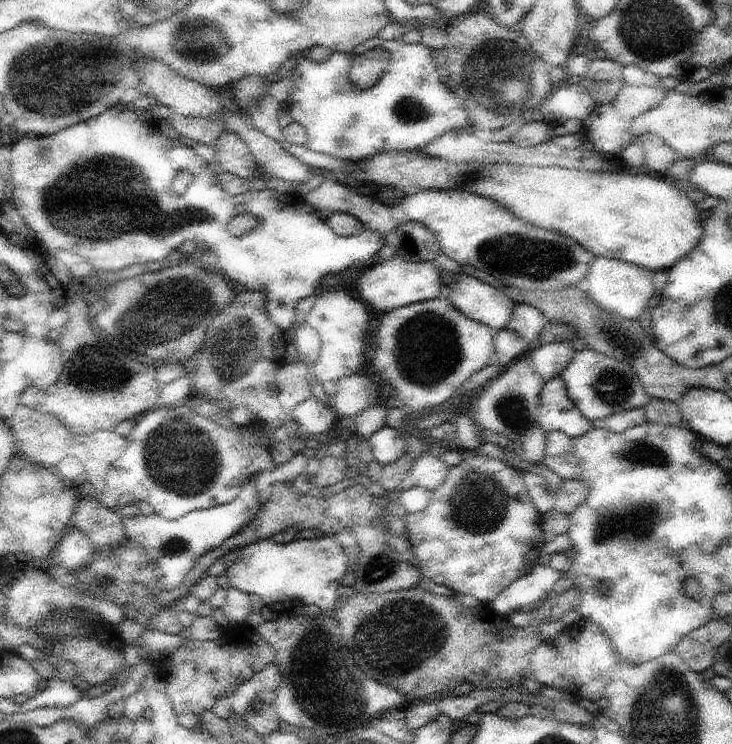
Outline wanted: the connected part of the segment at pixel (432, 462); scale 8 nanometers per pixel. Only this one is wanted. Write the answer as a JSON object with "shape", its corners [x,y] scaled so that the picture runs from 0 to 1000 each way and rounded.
{"shape":[[[582,609],[566,620],[561,641],[567,651],[593,661],[607,651],[615,628],[604,613],[594,614]]]}

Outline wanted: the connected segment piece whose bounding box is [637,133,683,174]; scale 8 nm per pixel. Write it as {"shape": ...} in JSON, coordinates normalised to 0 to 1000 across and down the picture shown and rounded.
{"shape":[[[878,180],[870,190],[880,200],[881,220],[891,231],[913,233],[921,218],[933,214],[930,207],[921,204],[898,180]]]}

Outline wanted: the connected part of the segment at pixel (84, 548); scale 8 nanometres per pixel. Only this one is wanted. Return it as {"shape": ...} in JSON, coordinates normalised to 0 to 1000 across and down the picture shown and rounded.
{"shape":[[[96,711],[77,738],[78,753],[82,753],[82,761],[90,767],[101,769],[104,765],[113,765],[123,755],[128,741],[128,730],[117,714]]]}

